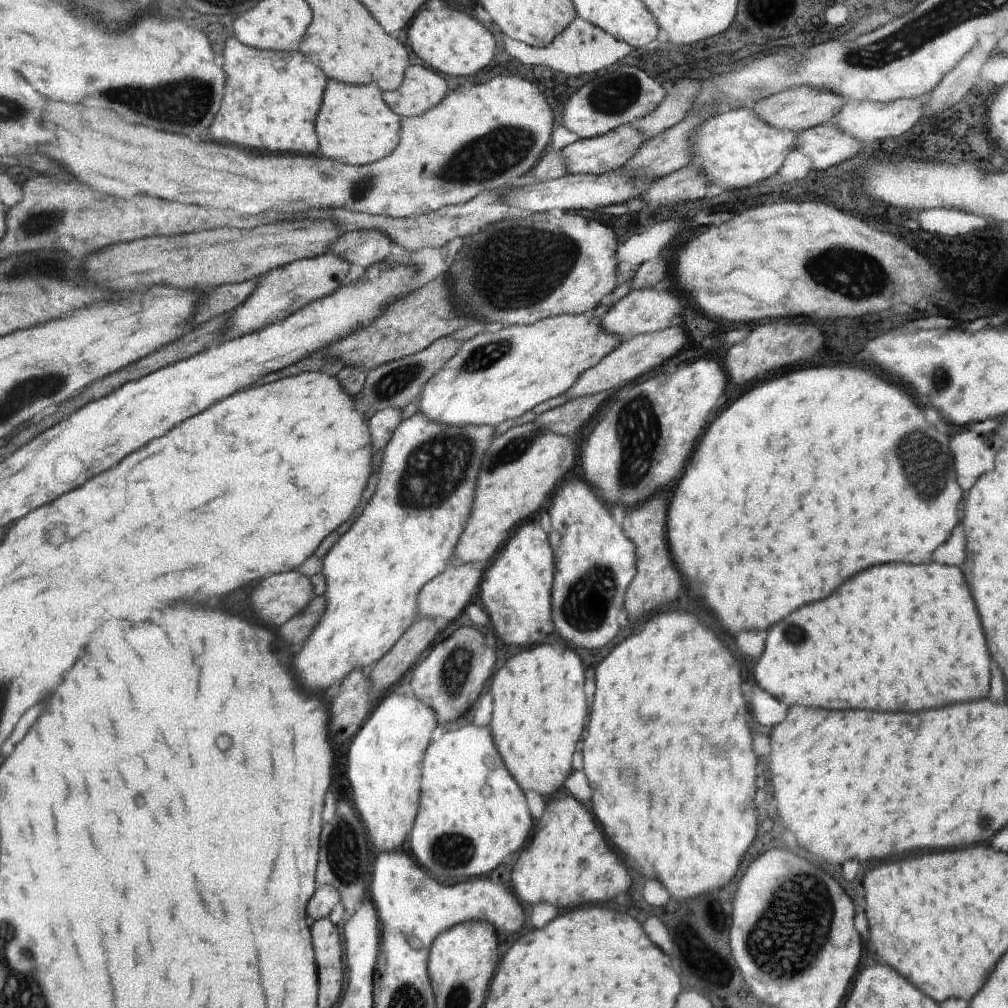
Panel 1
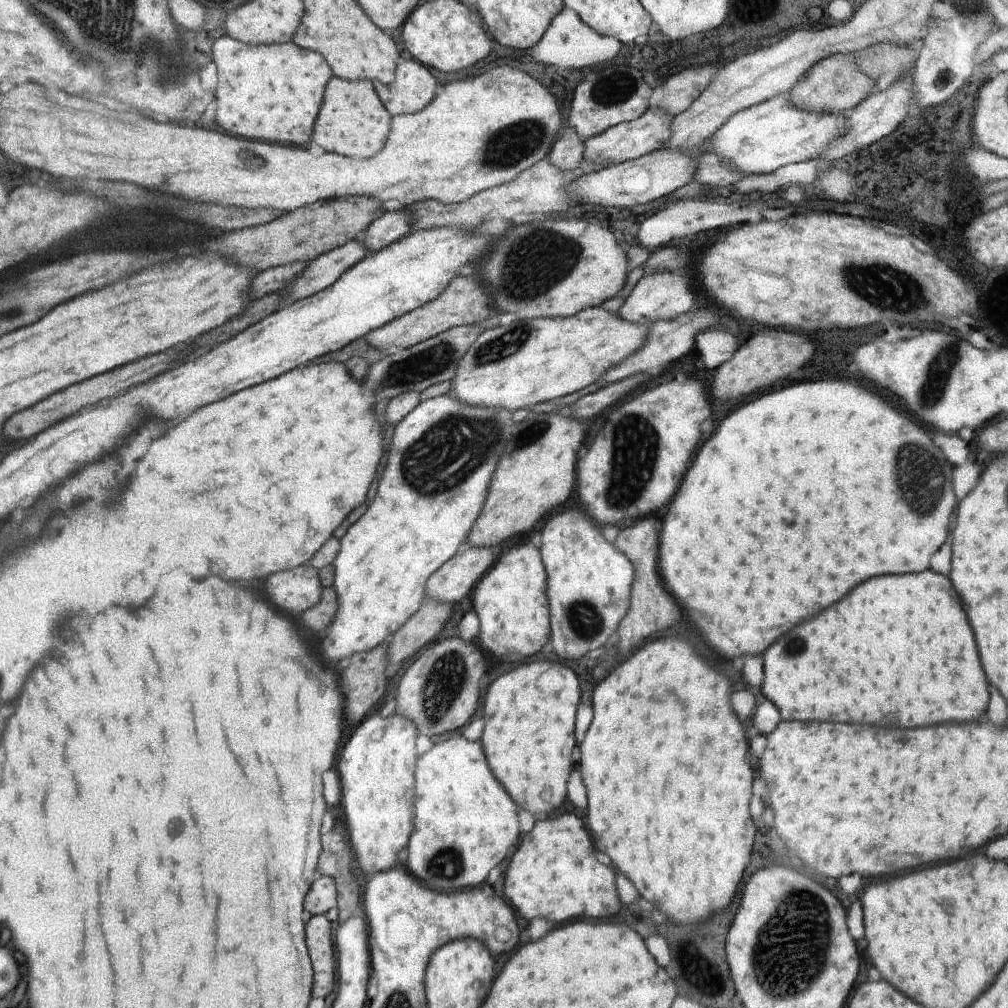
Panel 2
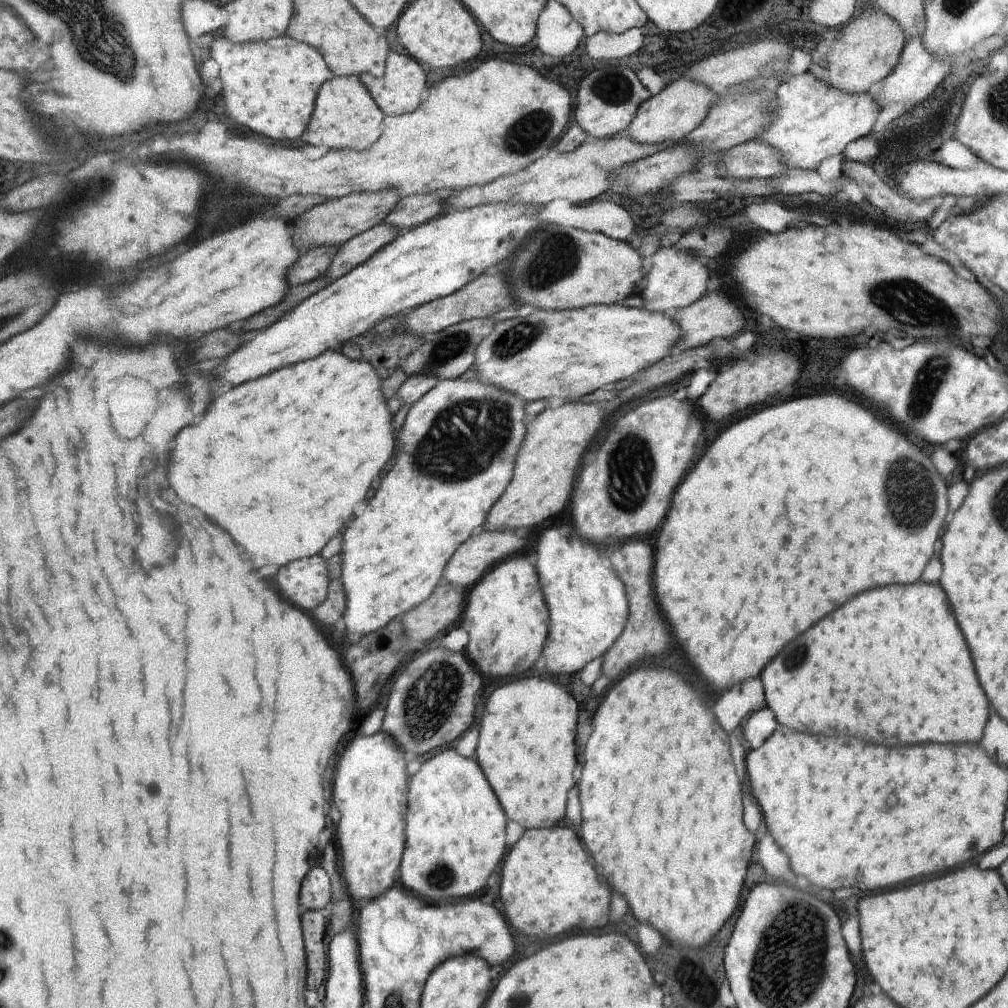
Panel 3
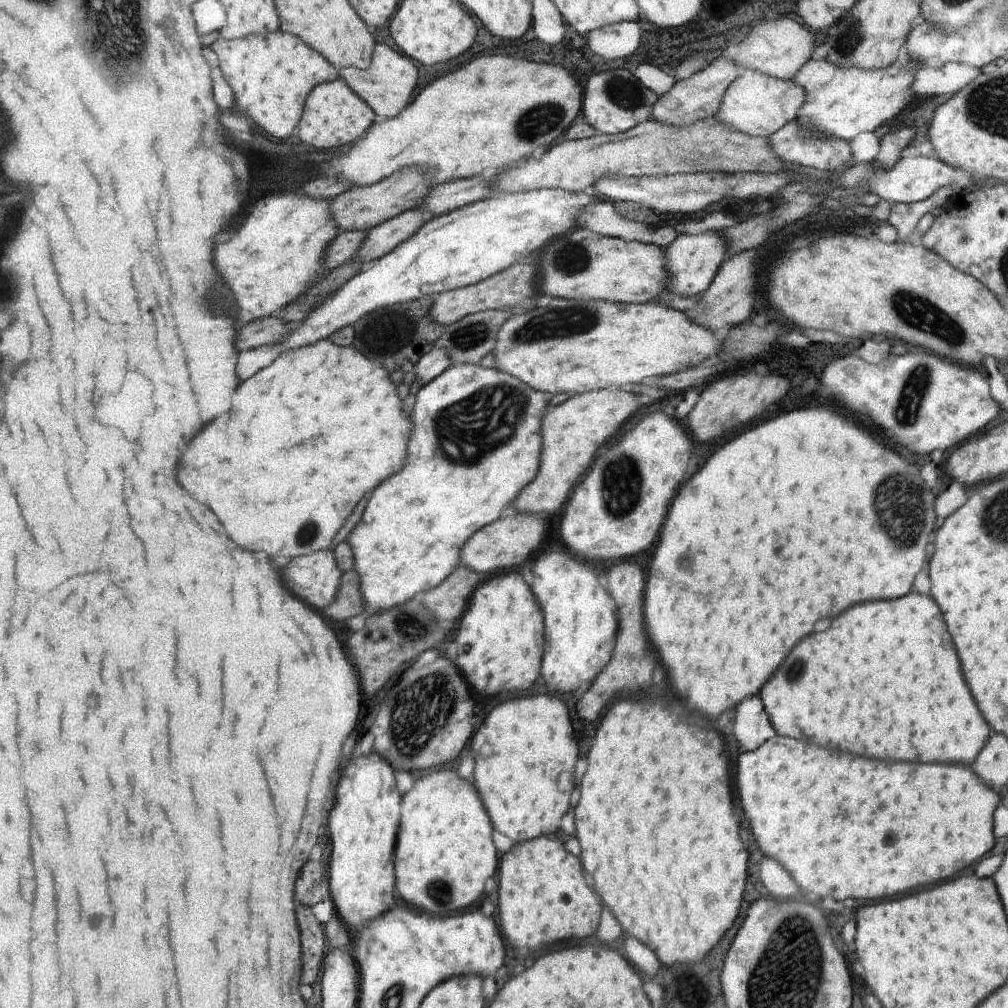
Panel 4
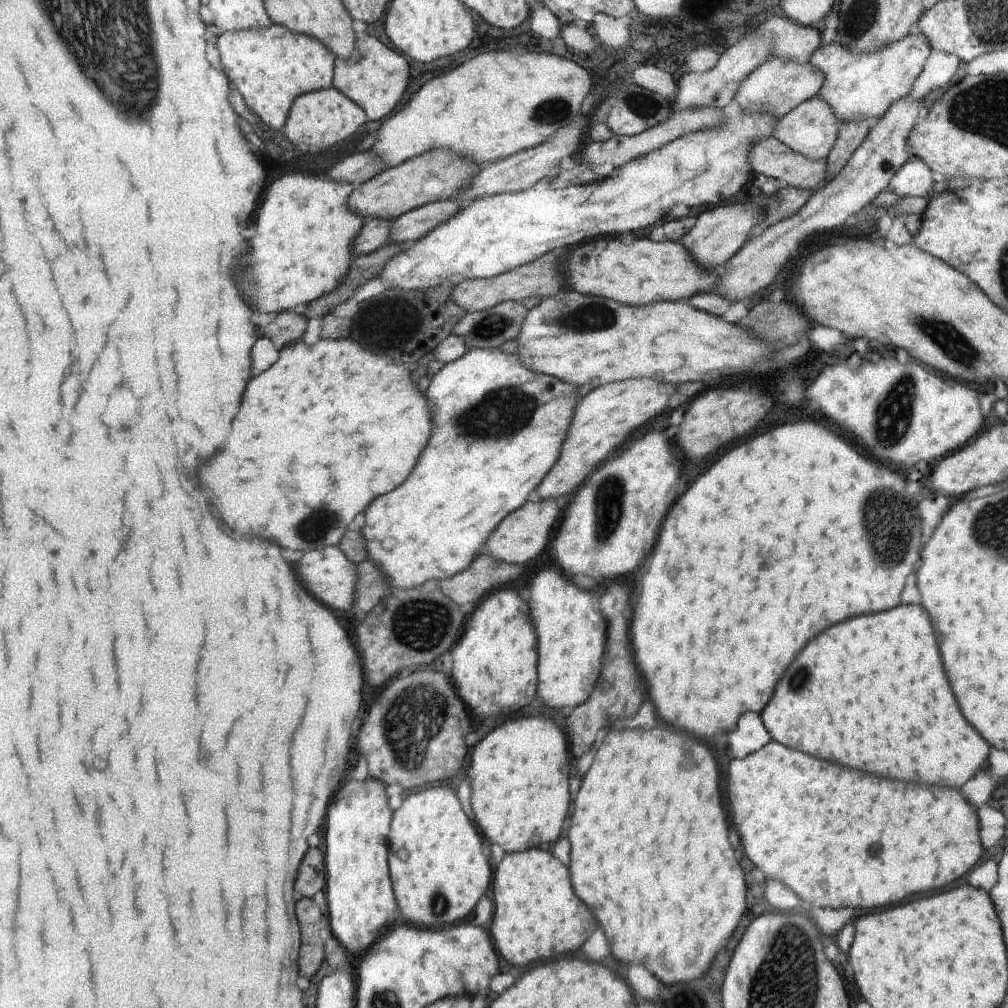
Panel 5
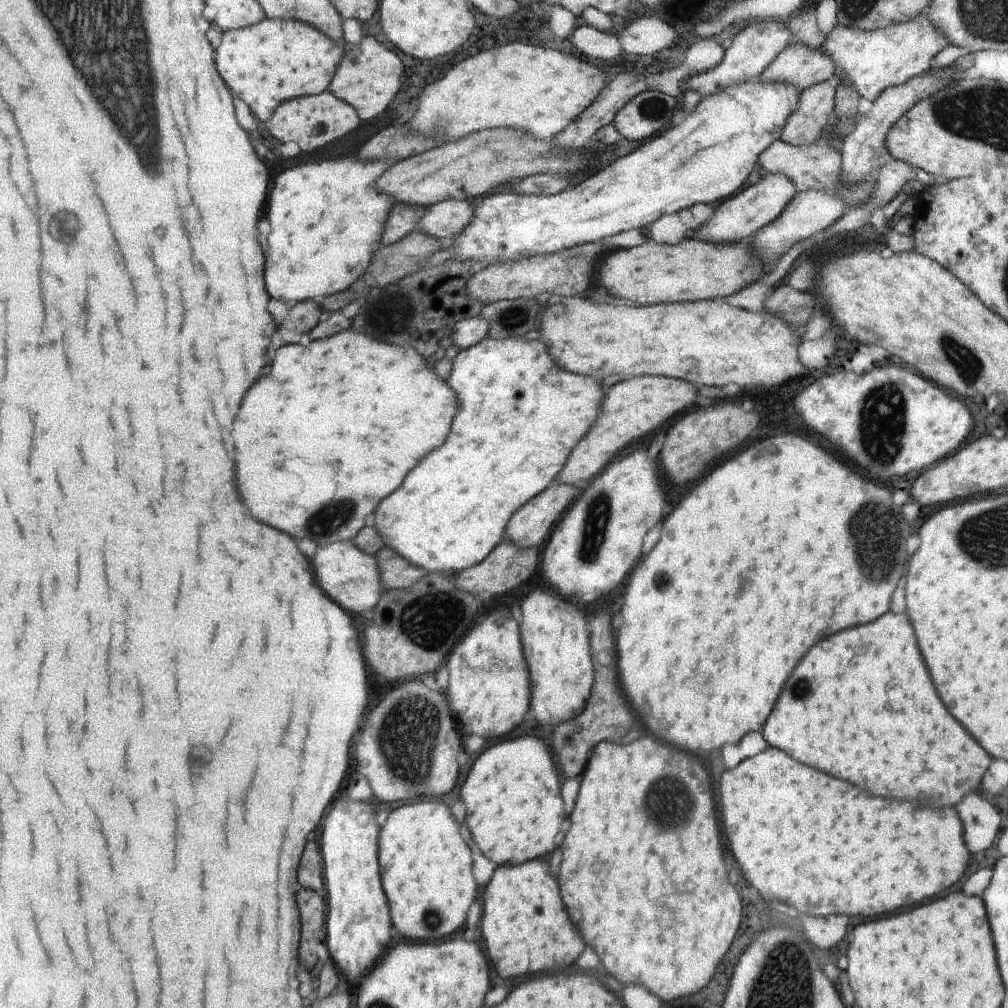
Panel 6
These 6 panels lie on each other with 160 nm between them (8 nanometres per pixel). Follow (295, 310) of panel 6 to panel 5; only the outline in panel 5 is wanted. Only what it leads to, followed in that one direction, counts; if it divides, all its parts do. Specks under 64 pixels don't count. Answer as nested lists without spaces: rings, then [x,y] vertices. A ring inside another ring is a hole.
[[[291,311],[277,313],[274,321],[262,326],[262,334],[269,338],[280,351],[285,346],[301,341],[307,325],[306,316]]]

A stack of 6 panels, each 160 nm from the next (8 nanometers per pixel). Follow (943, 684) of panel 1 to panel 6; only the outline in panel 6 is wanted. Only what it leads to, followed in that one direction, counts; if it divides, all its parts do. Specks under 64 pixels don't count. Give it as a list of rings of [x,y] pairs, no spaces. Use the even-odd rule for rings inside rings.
[[[888,611],[872,624],[848,628],[848,630],[842,630],[834,636],[828,636],[828,638],[816,642],[810,648],[810,652],[802,658],[802,662],[794,668],[790,678],[786,680],[786,686],[784,686],[778,702],[774,705],[774,710],[768,715],[761,733],[770,747],[781,750],[784,754],[790,755],[794,760],[806,764],[806,766],[812,766],[816,770],[822,770],[822,772],[834,776],[834,778],[842,778],[846,782],[862,786],[862,790],[866,790],[874,796],[908,800],[908,802],[924,802],[926,808],[932,809],[955,807],[966,792],[980,786],[982,775],[989,769],[989,764],[992,762],[991,756],[988,756],[980,748],[980,744],[976,740],[972,740],[972,736],[952,718],[952,714],[940,702],[940,698],[932,686],[930,674],[926,670],[926,664],[922,660],[922,654],[918,650],[914,627],[906,612],[894,614]]]

